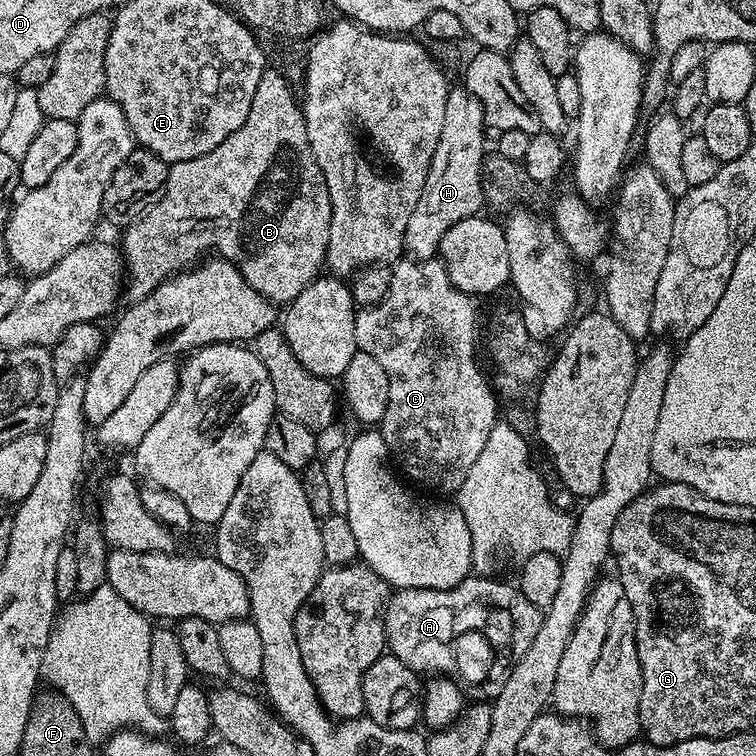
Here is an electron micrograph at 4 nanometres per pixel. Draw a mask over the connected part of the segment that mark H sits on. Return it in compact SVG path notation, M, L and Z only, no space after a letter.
M452 86L448 89L446 98L446 118L442 118L442 134L438 138L438 146L434 150L434 158L427 164L426 186L422 186L422 198L414 206L414 214L410 214L410 222L406 222L406 234L404 235L404 251L411 259L430 260L440 251L442 234L454 226L454 222L462 222L462 218L470 218L477 215L485 207L484 187L482 186L482 166L486 149L484 149L484 111L463 86Z

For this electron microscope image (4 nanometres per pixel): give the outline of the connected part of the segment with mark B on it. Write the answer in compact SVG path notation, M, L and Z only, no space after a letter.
M266 70L254 93L245 124L209 153L171 165L164 190L152 207L123 229L127 295L129 292L133 301L141 300L162 281L193 267L205 254L212 253L235 264L242 278L246 278L258 294L277 306L287 306L321 275L325 267L331 213L330 194L320 167L312 159L304 110L298 103L297 93L283 74Z

